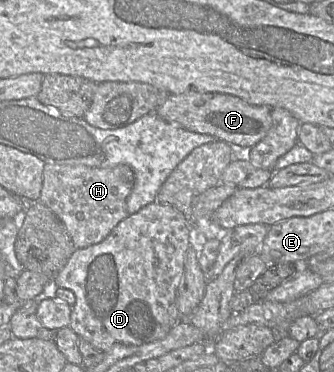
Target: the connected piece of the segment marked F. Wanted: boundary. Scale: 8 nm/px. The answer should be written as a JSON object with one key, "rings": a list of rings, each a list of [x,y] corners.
{"rings":[[[186,92],[169,94],[154,112],[163,120],[189,131],[209,134],[228,144],[251,148],[269,131],[272,124],[271,110],[268,106],[251,105],[229,94]]]}

